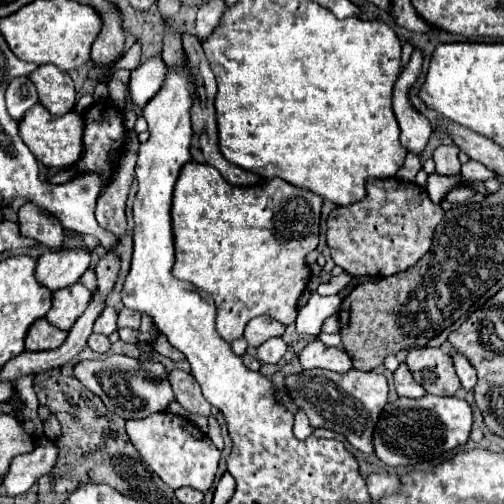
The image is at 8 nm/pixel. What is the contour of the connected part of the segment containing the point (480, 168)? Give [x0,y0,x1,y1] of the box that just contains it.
[461,160,497,181]

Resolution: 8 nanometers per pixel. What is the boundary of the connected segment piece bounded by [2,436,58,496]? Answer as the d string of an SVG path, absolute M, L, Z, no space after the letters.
M46 436L38 438L34 452L16 456L10 464L8 476L2 480L6 486L6 492L10 496L26 494L32 484L38 482L38 478L48 476L56 464L58 458L58 446L48 440Z

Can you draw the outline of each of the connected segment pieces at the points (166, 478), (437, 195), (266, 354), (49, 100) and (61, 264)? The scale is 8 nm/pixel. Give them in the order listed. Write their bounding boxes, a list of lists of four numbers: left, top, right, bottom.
[[126,412,220,492],[426,174,460,204],[258,338,286,364],[30,66,76,116],[36,250,90,292]]

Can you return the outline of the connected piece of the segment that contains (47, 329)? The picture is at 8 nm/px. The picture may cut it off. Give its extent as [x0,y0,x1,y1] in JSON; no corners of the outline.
[26,318,68,350]

